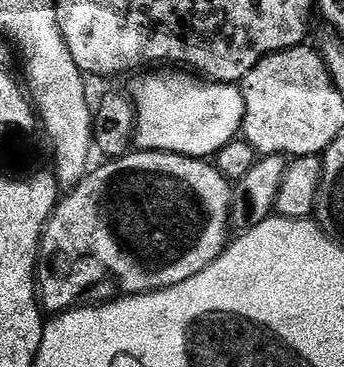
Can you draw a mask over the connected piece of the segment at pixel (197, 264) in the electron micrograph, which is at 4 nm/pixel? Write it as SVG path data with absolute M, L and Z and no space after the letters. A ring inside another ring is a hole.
M135 149L130 153L112 158L110 161L103 161L100 167L92 166L84 175L83 180L60 198L55 205L54 213L43 227L43 239L39 242L37 260L37 294L40 308L47 313L62 313L72 310L73 305L91 305L96 301L110 301L125 295L144 295L150 291L160 291L166 287L181 285L181 281L189 281L189 277L197 277L201 269L217 261L217 257L228 242L231 192L232 188L223 178L222 173L216 169L214 162L207 159L194 159L188 155L175 155L171 151Z

